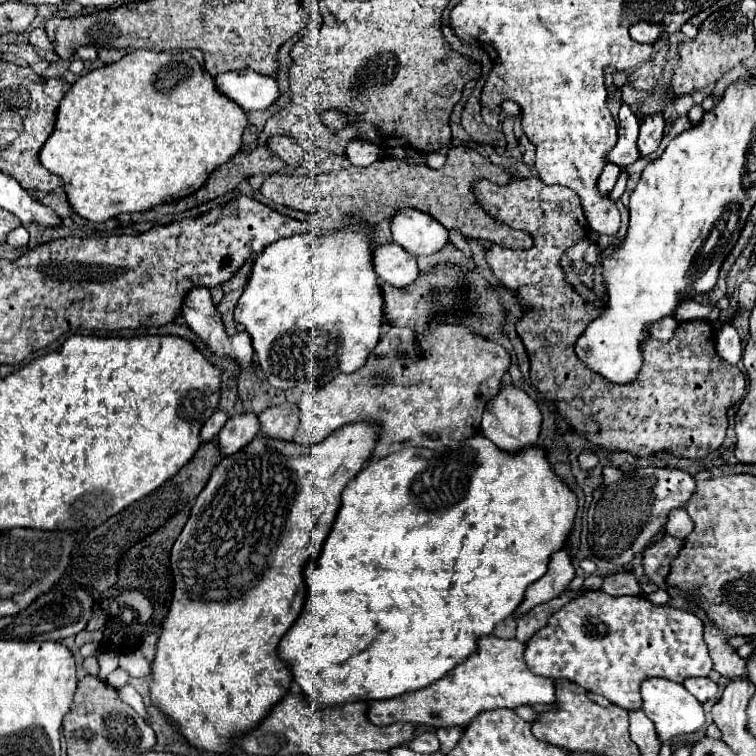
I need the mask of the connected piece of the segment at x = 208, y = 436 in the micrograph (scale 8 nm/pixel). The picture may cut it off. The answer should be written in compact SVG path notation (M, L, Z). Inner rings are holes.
M217 410L217 412L203 424L203 428L201 428L201 440L203 440L203 442L213 442L213 440L217 440L217 436L219 436L223 424L227 422L227 418L229 418L229 412Z

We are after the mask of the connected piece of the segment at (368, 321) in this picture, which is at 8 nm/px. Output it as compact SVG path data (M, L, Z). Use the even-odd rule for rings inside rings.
M347 214L341 228L331 236L297 234L269 244L253 262L249 284L235 308L235 320L245 326L253 340L261 372L271 386L287 390L301 386L323 386L337 374L359 370L375 350L385 320L385 300L373 270L375 226Z

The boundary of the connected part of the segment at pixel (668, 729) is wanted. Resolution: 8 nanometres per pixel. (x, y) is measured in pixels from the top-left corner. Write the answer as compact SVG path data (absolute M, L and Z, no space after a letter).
M647 678L641 682L641 696L643 696L643 712L655 724L665 752L669 752L669 740L673 736L691 734L705 724L701 702L693 694L689 694L683 684L675 684L665 678Z

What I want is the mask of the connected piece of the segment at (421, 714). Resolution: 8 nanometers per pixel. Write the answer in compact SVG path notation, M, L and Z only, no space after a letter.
M483 636L477 650L459 666L455 666L439 682L407 692L389 700L375 700L367 704L367 720L375 726L389 726L393 722L425 724L431 728L467 726L477 714L495 708L517 708L525 704L553 704L555 686L551 678L535 676L523 660L525 644L519 640L501 640Z

